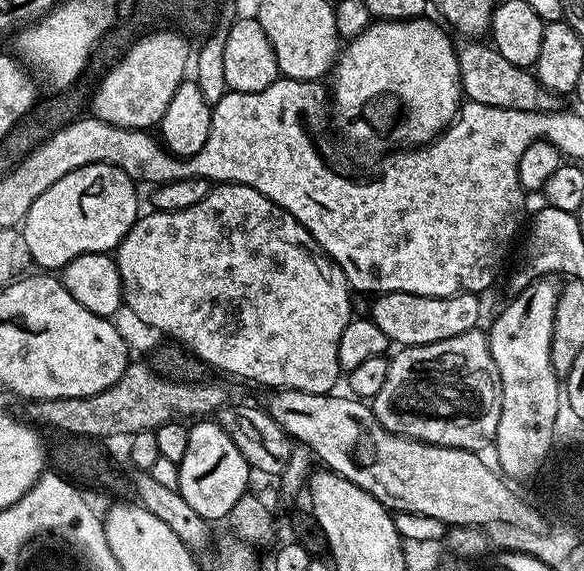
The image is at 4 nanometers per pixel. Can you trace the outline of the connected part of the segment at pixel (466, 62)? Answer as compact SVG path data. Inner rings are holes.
M474 38L469 42L457 45L458 69L462 83L462 95L469 102L480 102L484 106L500 106L512 110L528 110L529 112L552 113L563 111L566 104L559 93L542 87L533 71L512 66L508 58L504 58L489 43Z

